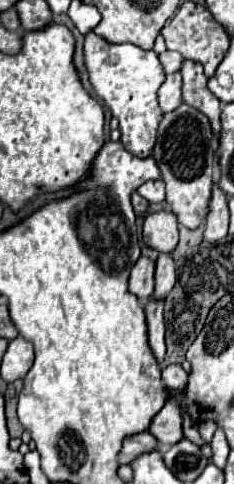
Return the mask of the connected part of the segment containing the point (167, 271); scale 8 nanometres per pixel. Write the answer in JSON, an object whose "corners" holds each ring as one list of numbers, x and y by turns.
{"corners":[[161,253,157,259,157,271,155,271,155,299,163,299,169,295,169,291,175,285,175,261,171,253]]}

